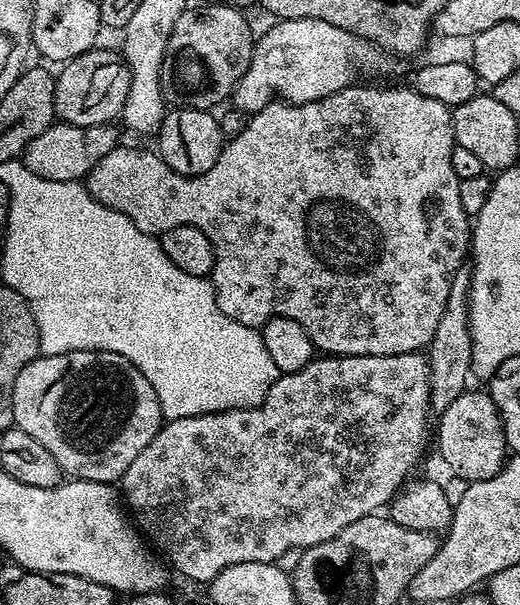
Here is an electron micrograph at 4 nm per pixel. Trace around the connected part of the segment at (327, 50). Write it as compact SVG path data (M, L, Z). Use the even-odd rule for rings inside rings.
M312 18L278 20L266 33L257 37L252 62L234 88L232 104L243 114L264 110L264 106L282 101L288 104L316 102L325 96L351 87L358 68L378 72L388 60L381 48L362 40L348 30Z

